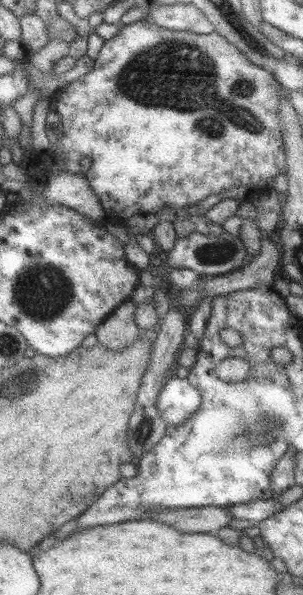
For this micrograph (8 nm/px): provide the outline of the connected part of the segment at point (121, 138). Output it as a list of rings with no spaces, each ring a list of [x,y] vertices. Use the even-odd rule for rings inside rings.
[[[146,20],[132,22],[127,26],[119,26],[116,36],[104,41],[93,67],[83,74],[80,80],[69,82],[60,89],[58,100],[54,100],[54,110],[61,118],[60,133],[55,145],[44,151],[34,151],[27,157],[27,173],[29,179],[46,182],[48,176],[66,171],[80,174],[92,189],[104,210],[112,210],[112,216],[127,220],[134,214],[154,215],[161,208],[176,210],[198,203],[210,194],[222,194],[235,186],[247,186],[253,192],[268,187],[272,178],[286,172],[286,155],[283,146],[283,124],[279,117],[281,90],[277,80],[267,70],[248,62],[248,59],[225,38],[212,32],[211,34],[195,34],[189,31],[164,29]],[[88,158],[90,168],[86,172],[80,170],[80,159]]]

